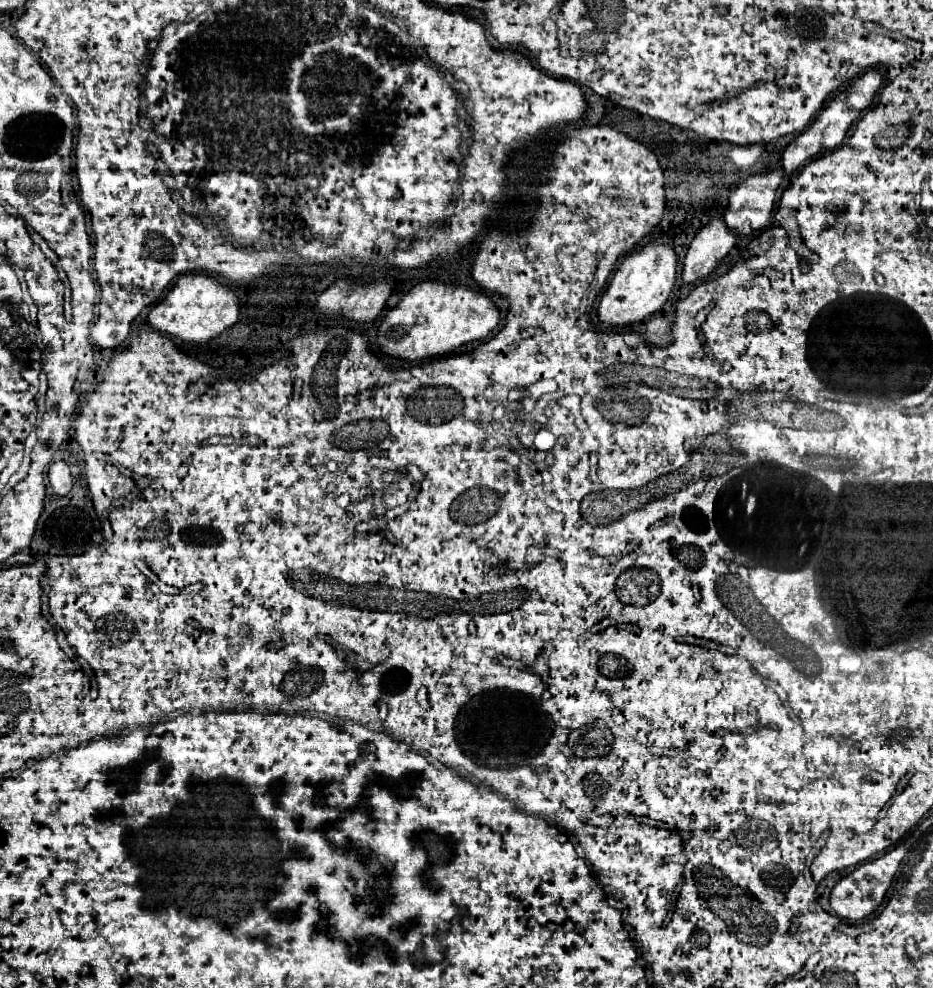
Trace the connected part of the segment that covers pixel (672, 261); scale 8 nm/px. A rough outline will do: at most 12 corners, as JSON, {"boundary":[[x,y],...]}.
{"boundary":[[652,241],[624,257],[600,319],[632,325],[660,311],[676,251]]}

